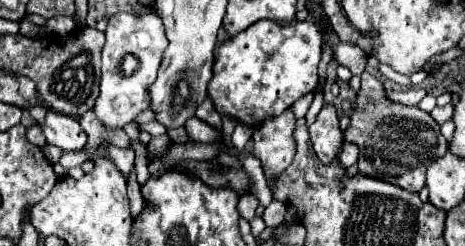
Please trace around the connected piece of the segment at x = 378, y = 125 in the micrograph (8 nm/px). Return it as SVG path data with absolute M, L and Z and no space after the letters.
M368 71L362 73L362 89L350 119L352 123L348 131L344 131L344 141L360 147L360 173L390 181L412 193L418 193L424 187L426 167L448 151L448 141L440 135L440 125L418 107L392 103L386 97L384 85Z

